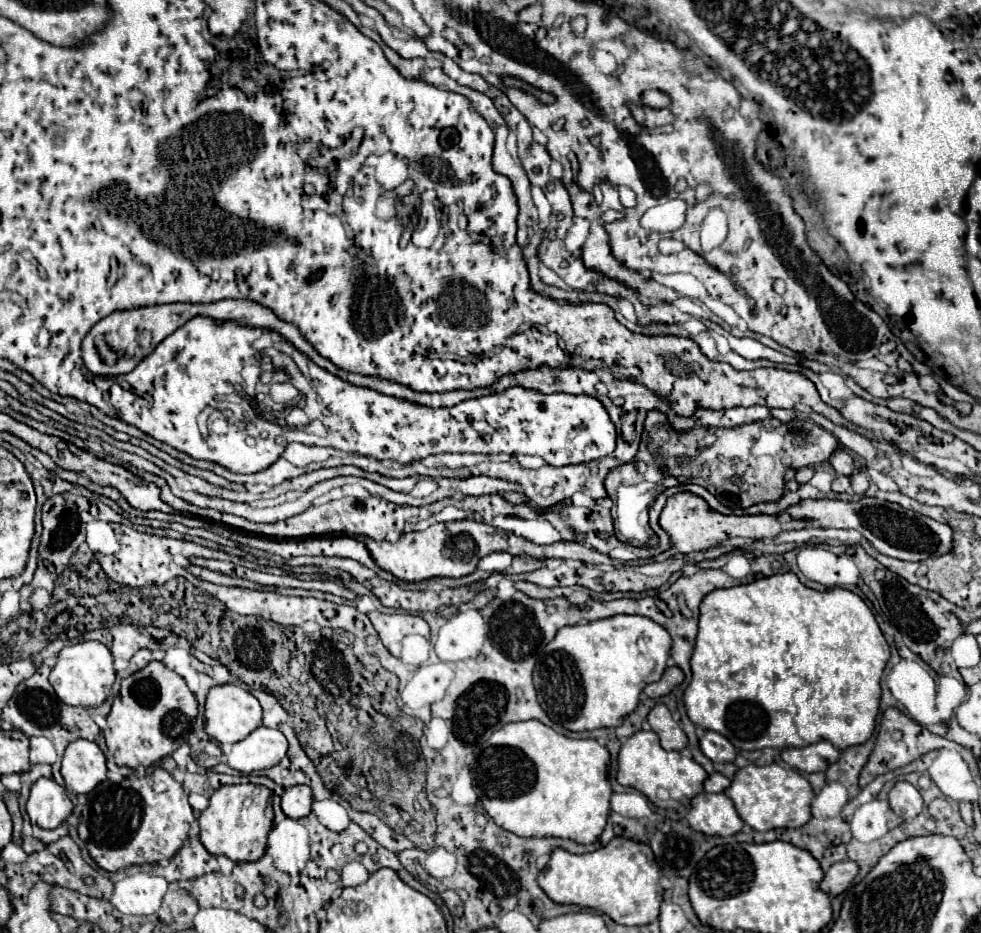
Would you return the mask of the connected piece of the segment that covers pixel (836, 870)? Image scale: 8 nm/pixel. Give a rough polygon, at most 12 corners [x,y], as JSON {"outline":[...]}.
{"outline":[[854,861],[832,865],[820,889],[840,895],[856,877]]}

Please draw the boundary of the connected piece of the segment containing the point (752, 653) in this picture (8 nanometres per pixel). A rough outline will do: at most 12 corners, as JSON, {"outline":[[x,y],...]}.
{"outline":[[794,573],[700,603],[690,721],[736,749],[874,731],[890,647]]}

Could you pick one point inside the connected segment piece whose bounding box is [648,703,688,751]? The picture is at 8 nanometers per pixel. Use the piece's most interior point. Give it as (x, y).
(672, 738)

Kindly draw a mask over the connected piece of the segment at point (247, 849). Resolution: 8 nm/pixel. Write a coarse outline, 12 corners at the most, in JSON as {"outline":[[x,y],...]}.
{"outline":[[224,785],[200,813],[200,841],[234,863],[258,861],[272,791]]}

